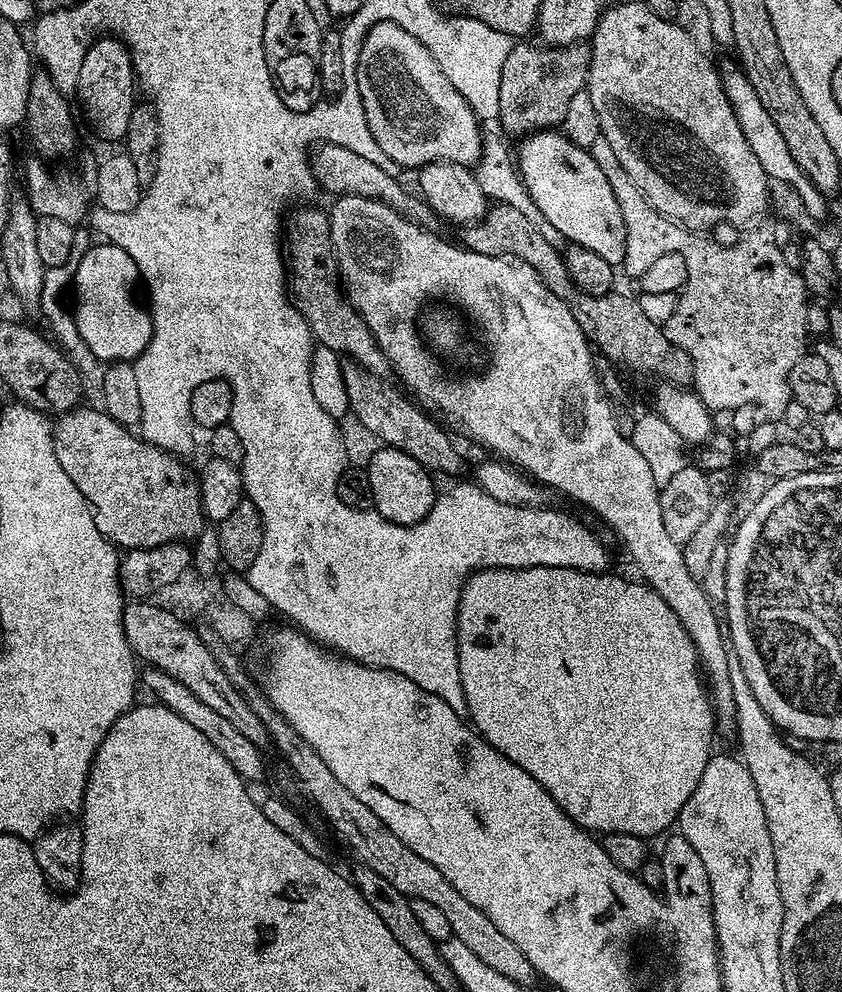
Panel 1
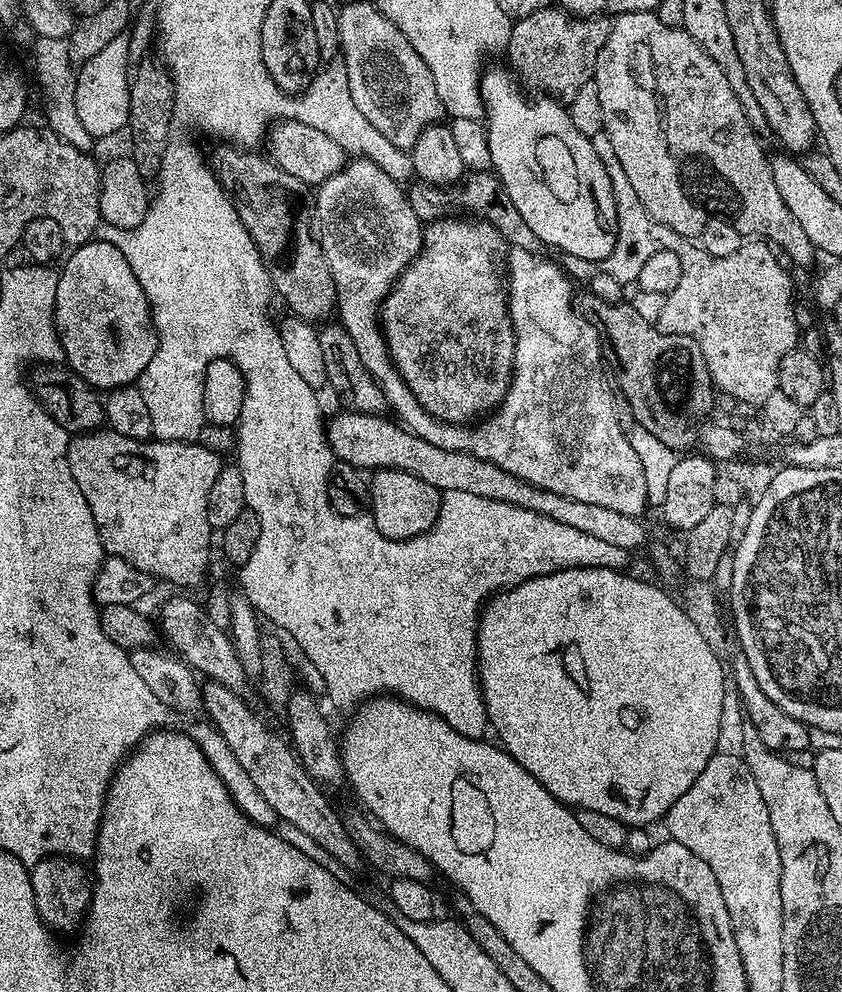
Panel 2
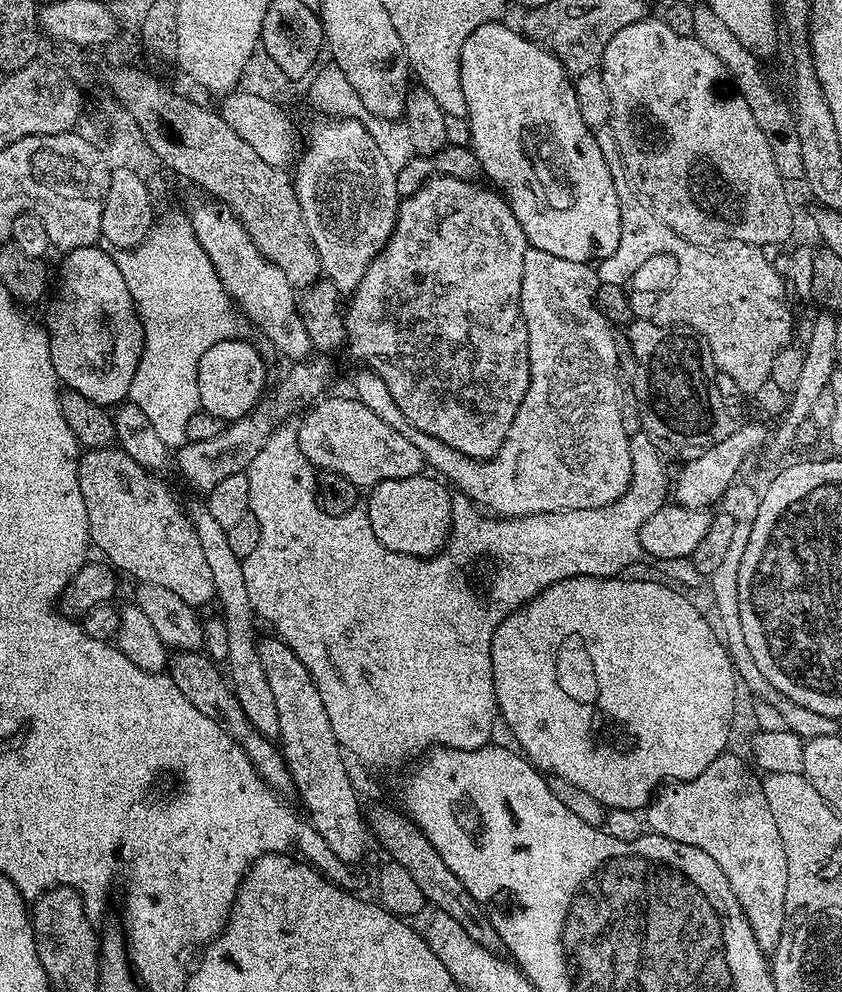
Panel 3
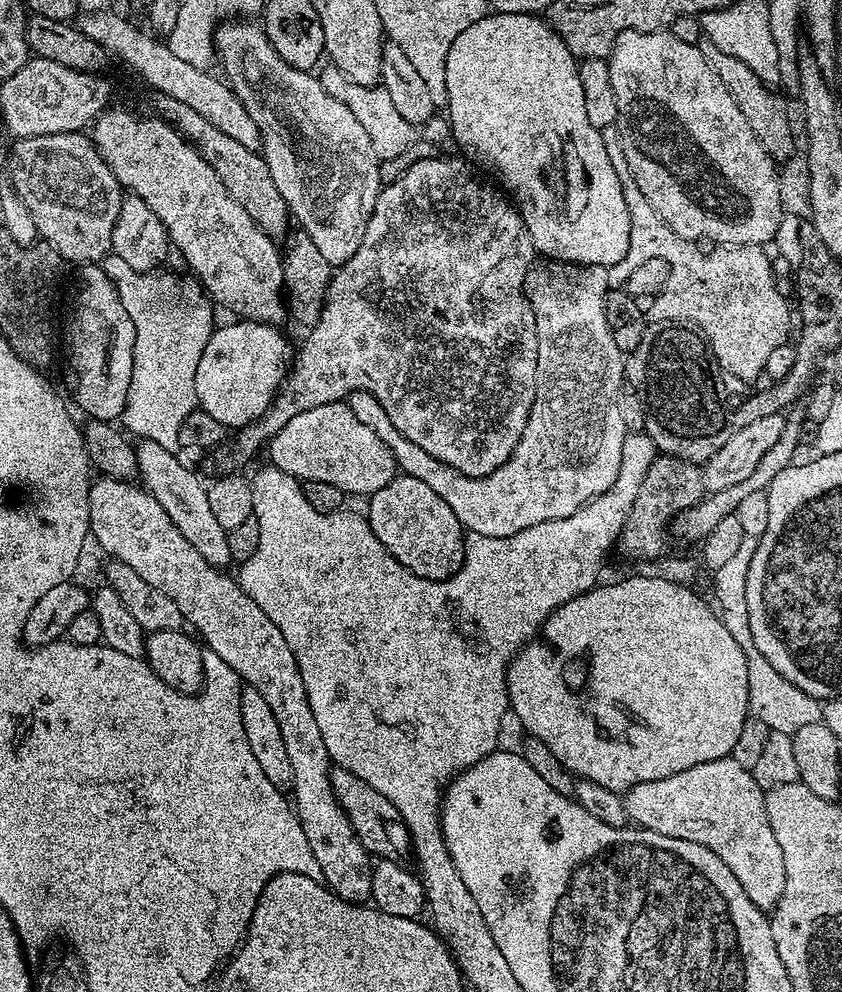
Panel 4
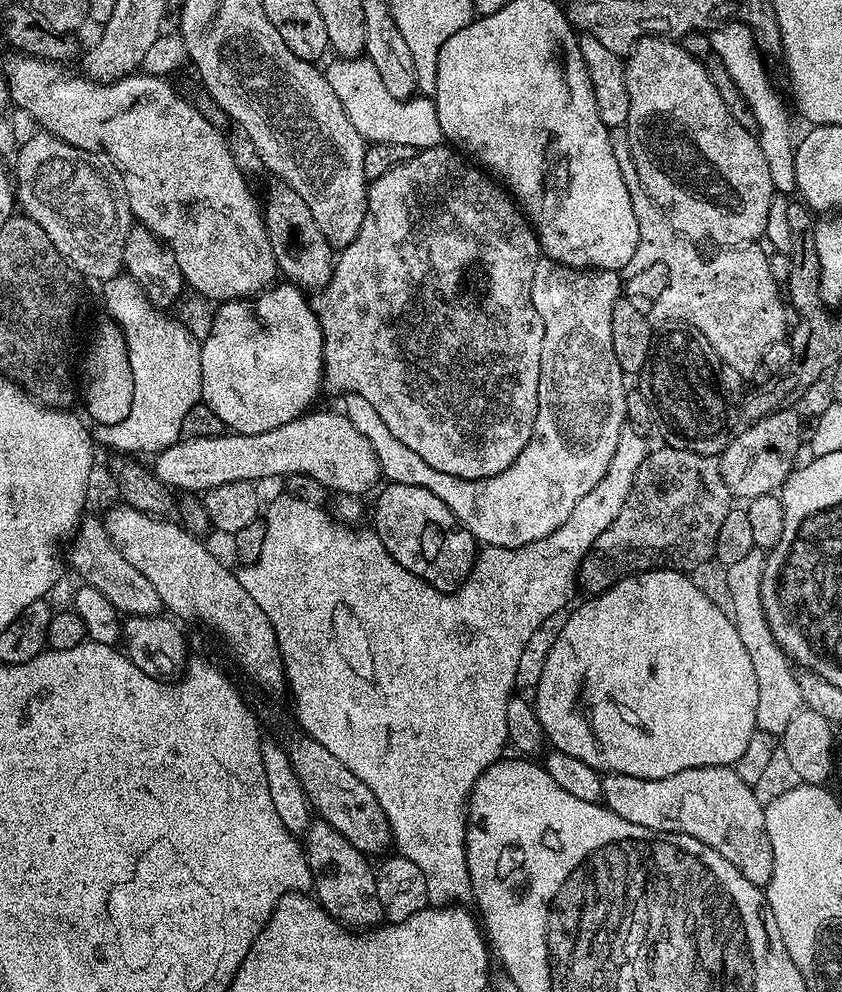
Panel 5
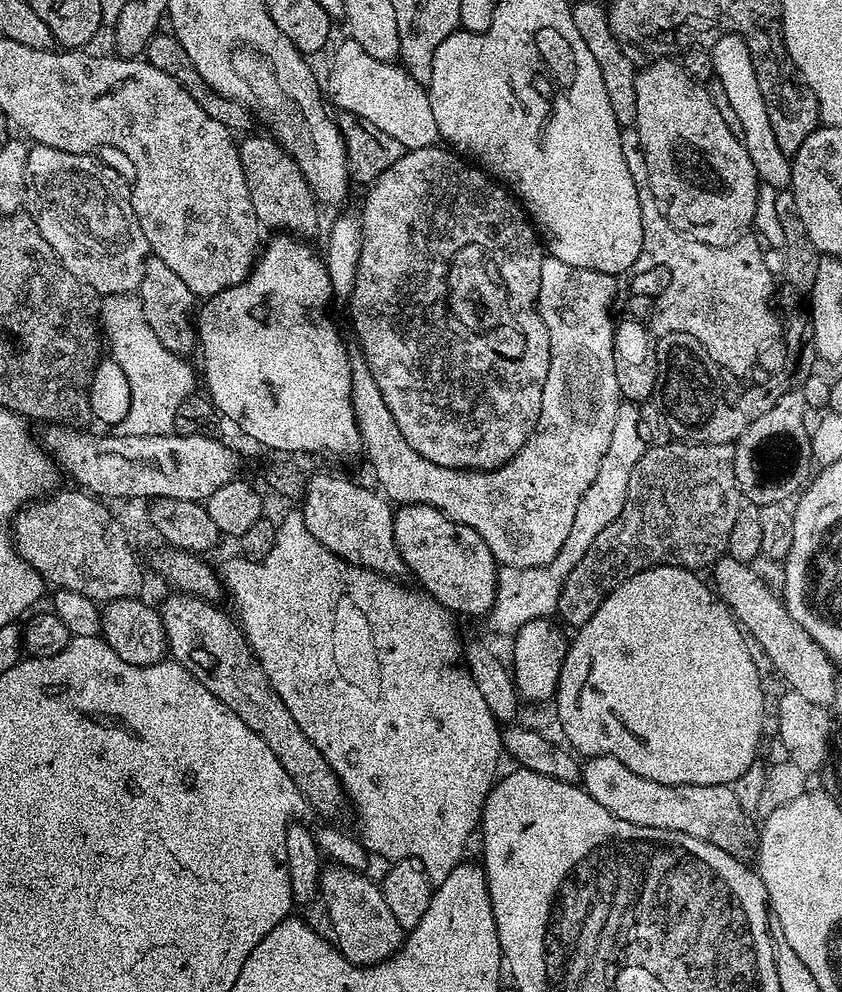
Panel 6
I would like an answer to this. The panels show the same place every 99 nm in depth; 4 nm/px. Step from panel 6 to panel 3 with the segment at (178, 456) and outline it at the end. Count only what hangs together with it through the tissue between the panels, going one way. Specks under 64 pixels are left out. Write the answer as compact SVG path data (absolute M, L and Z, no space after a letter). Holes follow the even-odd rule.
M351 395L331 396L311 405L303 413L304 421L298 424L296 437L300 449L313 468L342 474L342 478L354 482L360 490L371 490L387 480L410 478L425 471L426 465L418 446L394 430L394 426L378 418L370 406Z

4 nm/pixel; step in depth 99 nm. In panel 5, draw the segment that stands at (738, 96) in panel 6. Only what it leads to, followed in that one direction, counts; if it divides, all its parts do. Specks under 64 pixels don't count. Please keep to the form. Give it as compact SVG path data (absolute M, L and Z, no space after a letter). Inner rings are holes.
M731 21L714 28L709 36L713 55L724 64L730 78L736 84L747 107L755 116L757 123L756 137L770 169L773 189L780 194L793 193L796 189L793 154L795 145L790 142L790 120L786 108L770 84L768 72L764 66L765 59L756 45L752 29L745 24Z

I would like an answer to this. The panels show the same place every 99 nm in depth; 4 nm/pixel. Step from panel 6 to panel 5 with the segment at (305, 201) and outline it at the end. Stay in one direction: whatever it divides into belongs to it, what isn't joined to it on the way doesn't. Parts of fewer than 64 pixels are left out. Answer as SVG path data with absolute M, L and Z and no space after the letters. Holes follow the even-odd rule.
M272 182L264 192L264 200L262 196L262 211L266 234L270 238L270 250L276 259L279 275L297 288L324 289L332 277L334 249L328 243L326 234L318 230L318 222L314 222L310 206L306 206L306 202L302 202L302 197L296 190L290 190L290 186Z

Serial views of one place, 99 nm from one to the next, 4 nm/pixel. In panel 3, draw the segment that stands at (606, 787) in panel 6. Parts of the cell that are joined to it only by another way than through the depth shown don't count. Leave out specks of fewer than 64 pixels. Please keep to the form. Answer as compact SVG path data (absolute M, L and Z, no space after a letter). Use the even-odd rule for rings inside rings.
M725 754L714 758L698 778L665 783L646 809L646 824L657 836L665 836L671 843L685 844L714 858L730 881L730 890L734 890L734 898L738 898L738 906L742 906L744 917L754 930L754 938L758 938L758 946L765 954L775 952L786 918L786 846L782 846L778 822L774 822L774 814L770 814L761 777L753 771L749 761Z

